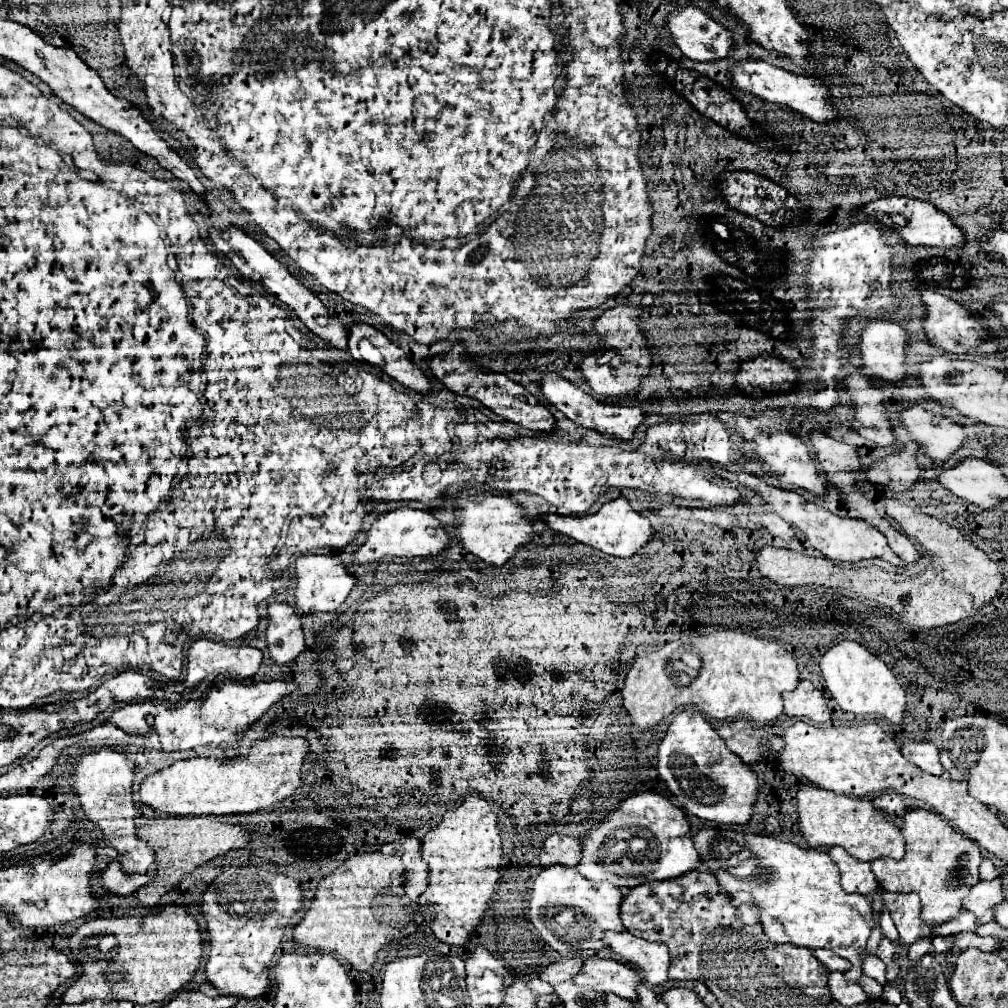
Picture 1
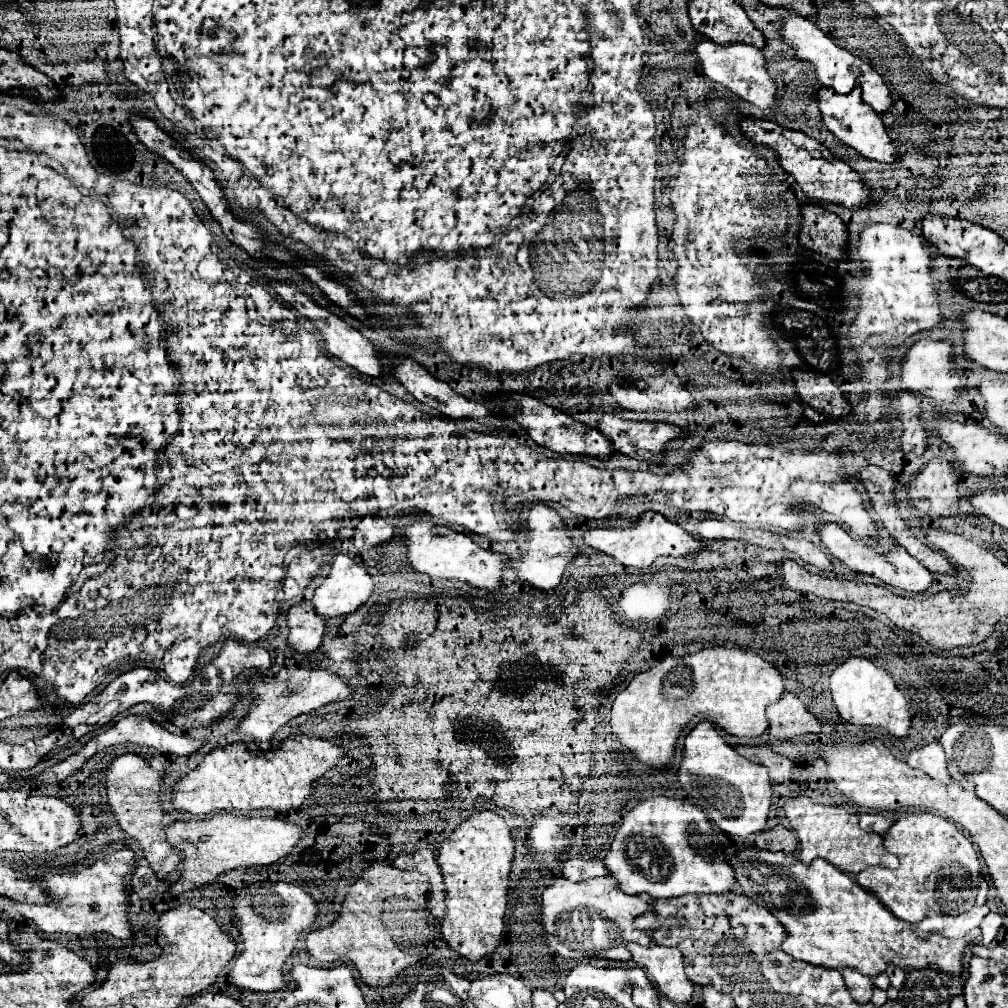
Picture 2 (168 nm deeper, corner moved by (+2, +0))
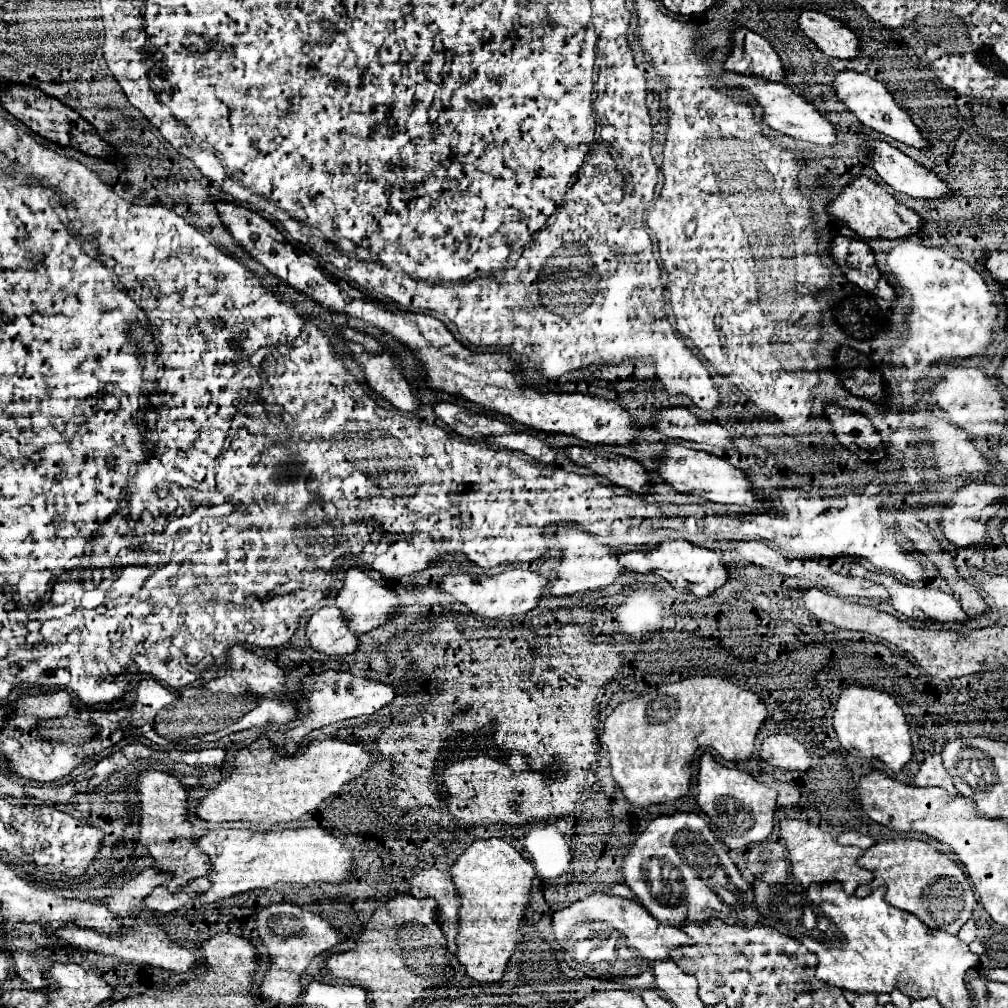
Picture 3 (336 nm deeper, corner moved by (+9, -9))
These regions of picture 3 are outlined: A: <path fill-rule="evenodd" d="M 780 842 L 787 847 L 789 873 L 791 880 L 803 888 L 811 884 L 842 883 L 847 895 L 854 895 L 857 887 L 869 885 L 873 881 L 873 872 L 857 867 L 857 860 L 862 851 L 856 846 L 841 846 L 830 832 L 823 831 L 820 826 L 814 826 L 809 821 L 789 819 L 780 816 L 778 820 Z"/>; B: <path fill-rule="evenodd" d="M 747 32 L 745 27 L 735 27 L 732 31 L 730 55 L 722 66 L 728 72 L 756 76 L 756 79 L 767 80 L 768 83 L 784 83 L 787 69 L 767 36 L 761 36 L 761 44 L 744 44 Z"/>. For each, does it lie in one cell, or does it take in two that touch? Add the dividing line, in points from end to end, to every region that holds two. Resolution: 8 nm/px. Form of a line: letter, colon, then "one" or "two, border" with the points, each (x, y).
A: one
B: one

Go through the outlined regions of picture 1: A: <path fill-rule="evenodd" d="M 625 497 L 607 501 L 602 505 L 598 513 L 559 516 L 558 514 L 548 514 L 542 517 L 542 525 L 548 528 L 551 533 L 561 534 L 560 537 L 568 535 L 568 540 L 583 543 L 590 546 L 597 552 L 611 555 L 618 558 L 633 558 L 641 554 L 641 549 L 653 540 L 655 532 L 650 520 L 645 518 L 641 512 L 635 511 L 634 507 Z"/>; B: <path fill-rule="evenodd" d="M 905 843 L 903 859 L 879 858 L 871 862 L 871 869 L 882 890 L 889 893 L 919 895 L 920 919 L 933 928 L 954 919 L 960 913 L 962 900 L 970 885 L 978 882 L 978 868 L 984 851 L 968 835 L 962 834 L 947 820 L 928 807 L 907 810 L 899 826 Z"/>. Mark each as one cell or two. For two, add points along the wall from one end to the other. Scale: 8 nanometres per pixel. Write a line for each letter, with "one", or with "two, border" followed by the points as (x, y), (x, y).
A: one
B: one

